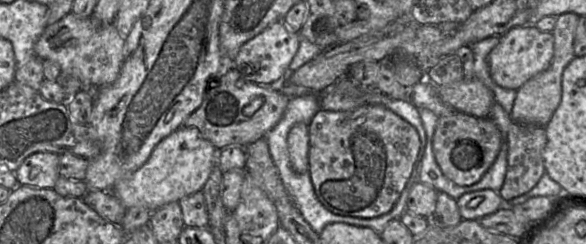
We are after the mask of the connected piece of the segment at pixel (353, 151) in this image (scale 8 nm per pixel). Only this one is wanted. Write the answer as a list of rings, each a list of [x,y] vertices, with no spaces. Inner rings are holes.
[[[363,105],[348,111],[319,110],[308,128],[309,173],[317,198],[334,214],[363,219],[389,213],[412,174],[420,140],[416,129],[386,107]]]

